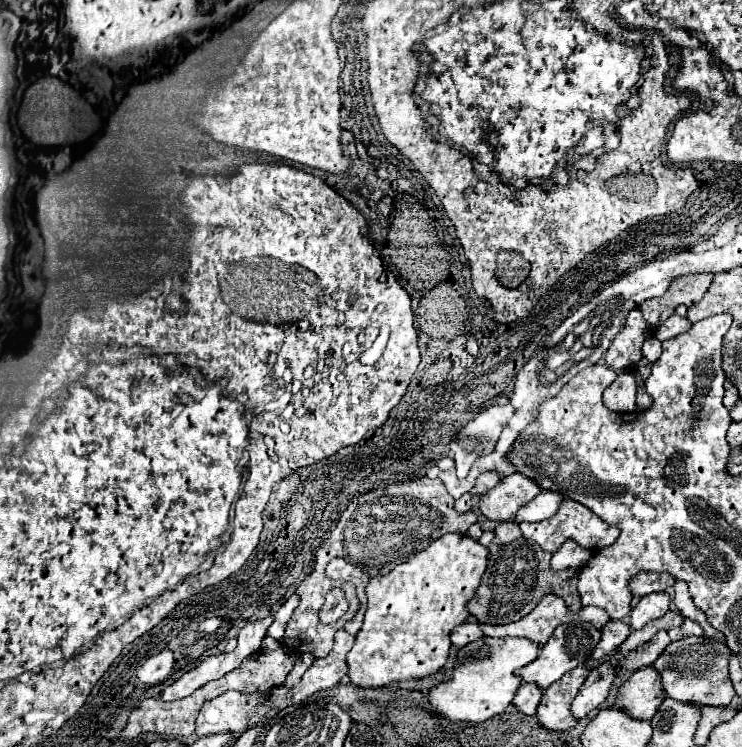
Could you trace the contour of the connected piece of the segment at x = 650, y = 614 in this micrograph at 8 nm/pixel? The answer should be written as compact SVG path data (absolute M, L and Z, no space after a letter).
M655 592L643 596L633 608L629 622L633 628L643 628L649 620L661 618L669 610L669 596L665 592Z

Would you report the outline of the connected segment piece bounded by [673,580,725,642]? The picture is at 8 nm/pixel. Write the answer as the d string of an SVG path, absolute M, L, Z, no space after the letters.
M675 580L675 596L673 596L673 602L675 602L675 608L679 610L679 614L683 614L685 618L691 618L693 622L697 622L701 628L703 628L703 634L707 638L717 638L719 642L725 642L725 638L707 622L705 614L693 604L691 596L689 596L689 590L687 590L687 584L683 580Z

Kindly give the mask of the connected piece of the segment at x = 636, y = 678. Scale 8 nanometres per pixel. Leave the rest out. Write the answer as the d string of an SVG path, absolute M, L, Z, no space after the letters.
M655 666L633 672L631 678L617 692L619 708L623 708L629 716L643 720L651 720L663 700L665 690Z

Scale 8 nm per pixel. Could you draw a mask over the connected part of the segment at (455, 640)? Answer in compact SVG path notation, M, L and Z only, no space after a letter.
M465 622L465 624L457 626L457 628L453 628L453 632L451 632L451 644L455 648L463 648L465 644L469 644L473 640L481 640L483 636L485 634L481 632L477 622Z

